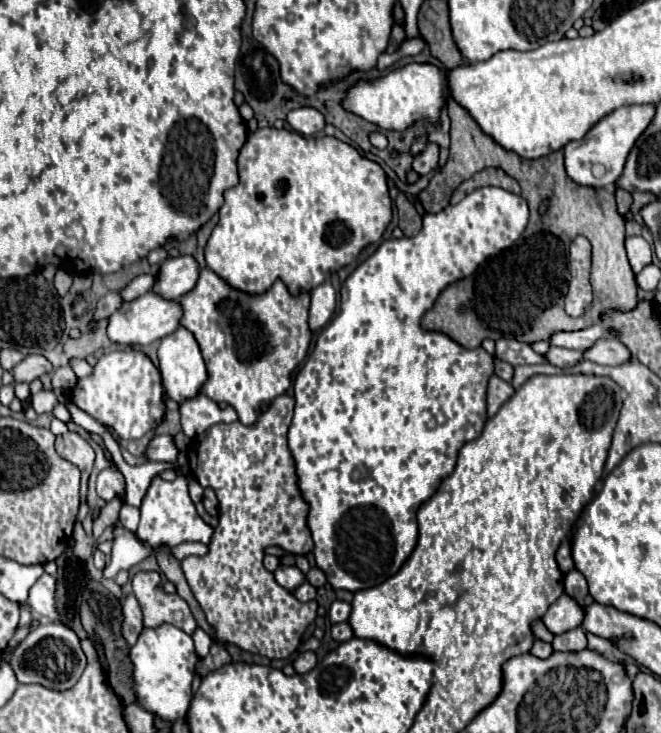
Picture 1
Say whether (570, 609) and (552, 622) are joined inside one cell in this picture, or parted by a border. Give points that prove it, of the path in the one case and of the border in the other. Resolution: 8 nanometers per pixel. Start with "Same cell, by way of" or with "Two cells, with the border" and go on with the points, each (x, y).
Same cell, by way of (566, 620)

